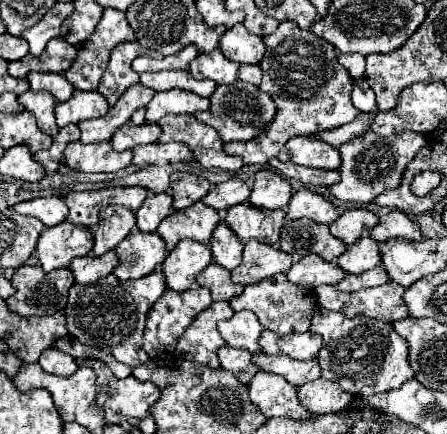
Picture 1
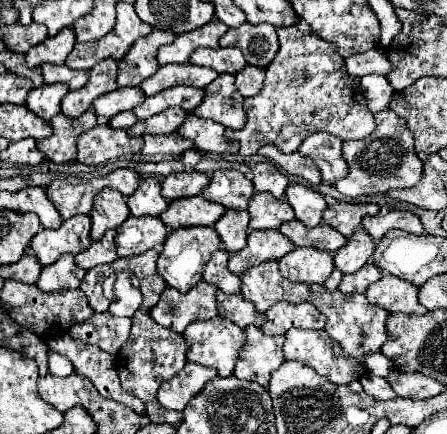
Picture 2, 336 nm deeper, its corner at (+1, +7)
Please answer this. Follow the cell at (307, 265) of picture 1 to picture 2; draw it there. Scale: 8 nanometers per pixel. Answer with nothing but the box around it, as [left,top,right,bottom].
[280,248,334,284]

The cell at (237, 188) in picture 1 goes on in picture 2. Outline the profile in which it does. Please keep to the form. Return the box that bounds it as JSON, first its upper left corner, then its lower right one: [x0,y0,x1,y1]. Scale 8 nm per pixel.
[202,170,254,210]

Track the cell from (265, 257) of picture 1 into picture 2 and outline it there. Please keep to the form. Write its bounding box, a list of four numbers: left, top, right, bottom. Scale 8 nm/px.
[228,230,296,274]

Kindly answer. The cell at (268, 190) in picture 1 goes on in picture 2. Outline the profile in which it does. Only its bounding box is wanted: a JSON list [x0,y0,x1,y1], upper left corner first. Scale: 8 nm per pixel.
[252,162,288,200]

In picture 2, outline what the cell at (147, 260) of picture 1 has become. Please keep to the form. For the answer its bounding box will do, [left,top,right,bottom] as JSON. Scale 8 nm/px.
[116,216,168,258]

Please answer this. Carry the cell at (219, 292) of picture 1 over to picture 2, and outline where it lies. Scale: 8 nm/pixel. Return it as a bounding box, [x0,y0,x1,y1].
[204,250,240,294]

